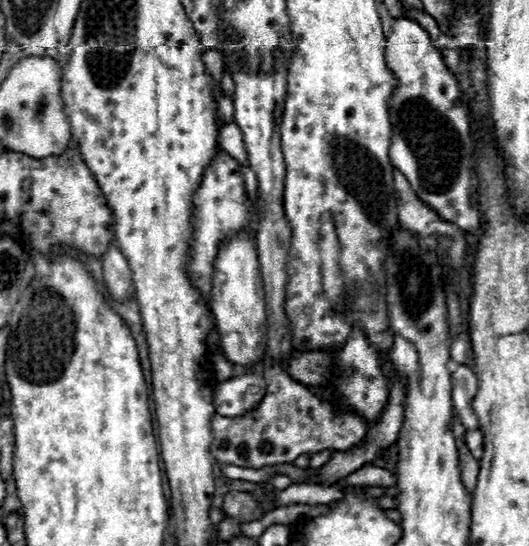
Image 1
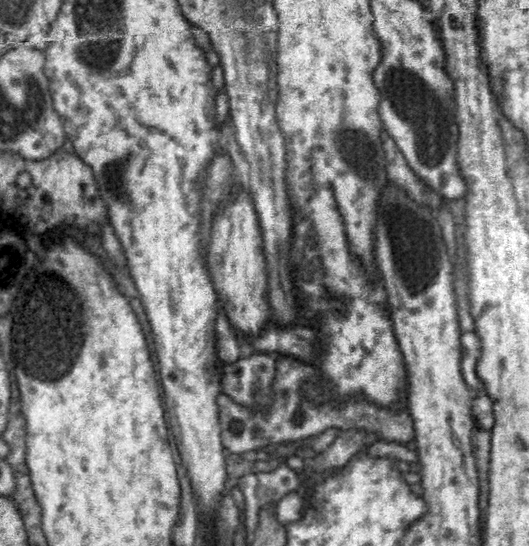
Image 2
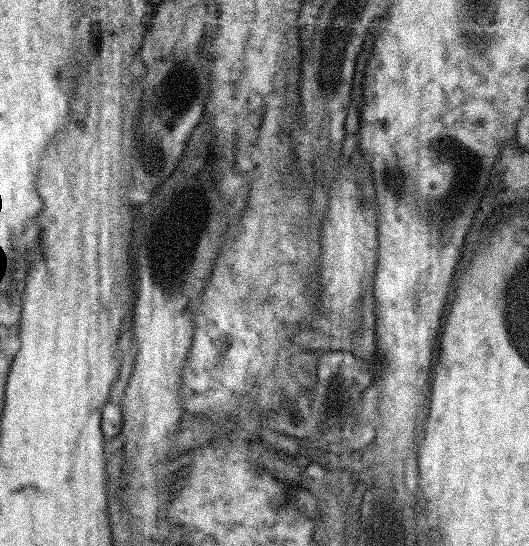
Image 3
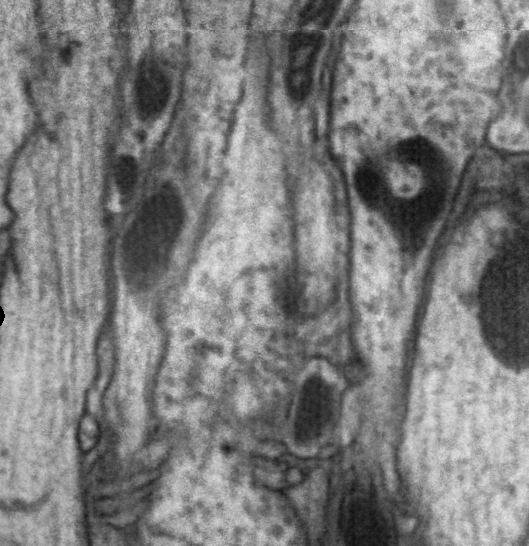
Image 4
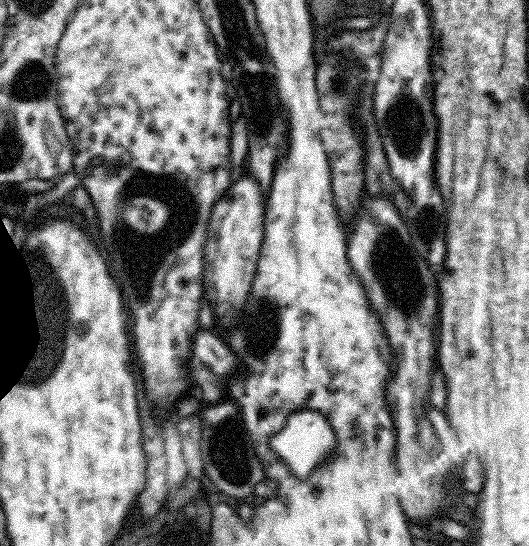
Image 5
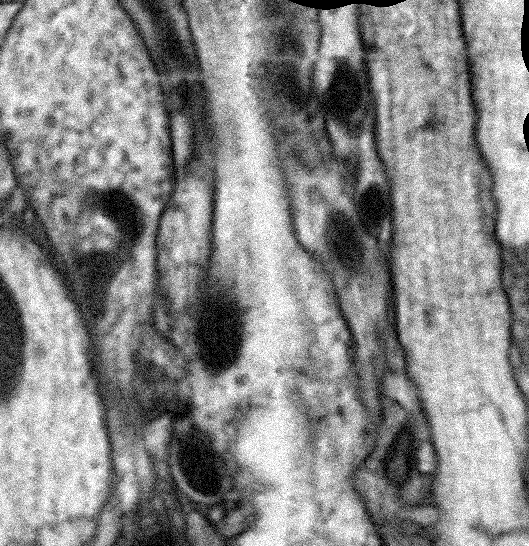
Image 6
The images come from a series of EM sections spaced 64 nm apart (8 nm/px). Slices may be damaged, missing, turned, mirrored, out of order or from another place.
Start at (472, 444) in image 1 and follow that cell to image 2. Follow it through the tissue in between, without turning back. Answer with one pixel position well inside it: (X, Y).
(483, 406)

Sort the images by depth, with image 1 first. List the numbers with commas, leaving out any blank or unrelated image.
1, 2, 3, 4, 5, 6

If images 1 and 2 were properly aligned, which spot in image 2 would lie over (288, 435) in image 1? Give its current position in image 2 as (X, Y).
(298, 415)

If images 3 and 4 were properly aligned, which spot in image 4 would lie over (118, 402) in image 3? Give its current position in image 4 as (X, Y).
(95, 413)

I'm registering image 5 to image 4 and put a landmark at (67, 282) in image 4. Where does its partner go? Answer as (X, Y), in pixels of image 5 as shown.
(482, 333)

